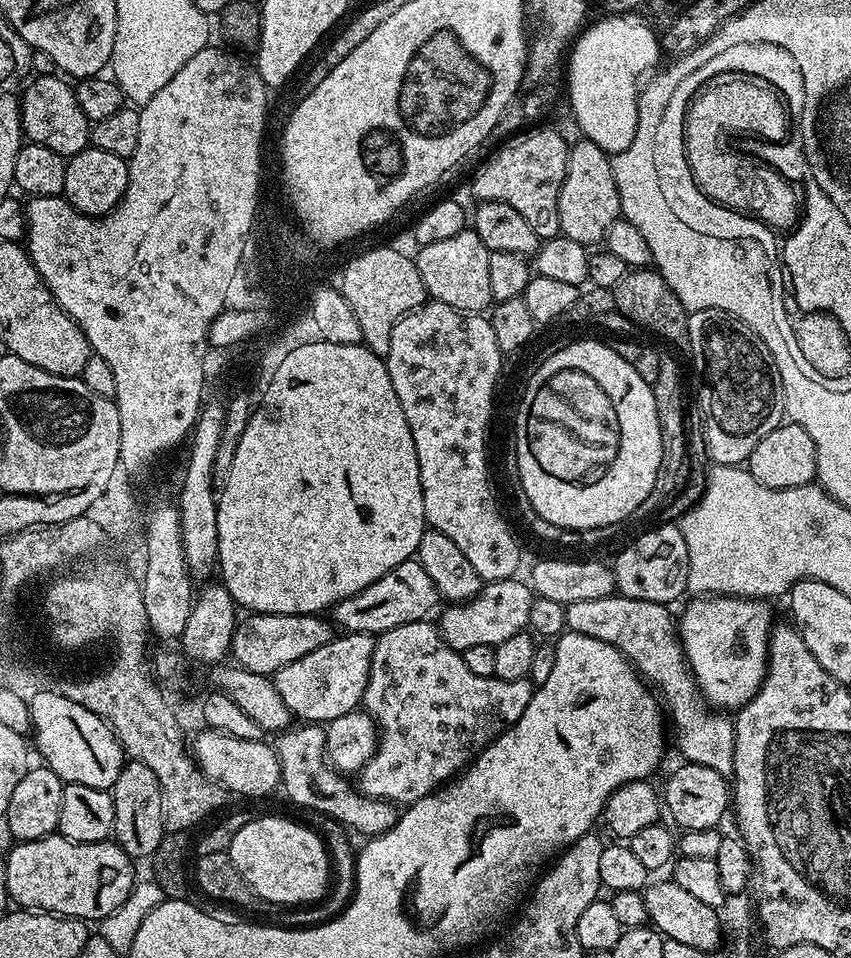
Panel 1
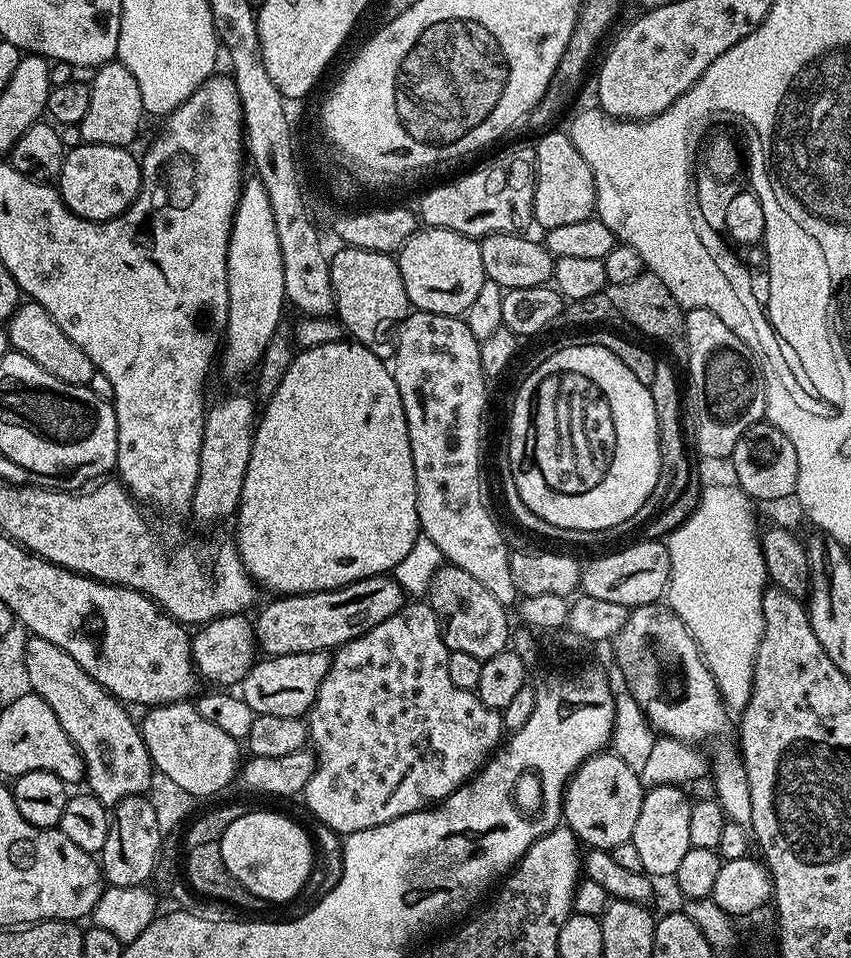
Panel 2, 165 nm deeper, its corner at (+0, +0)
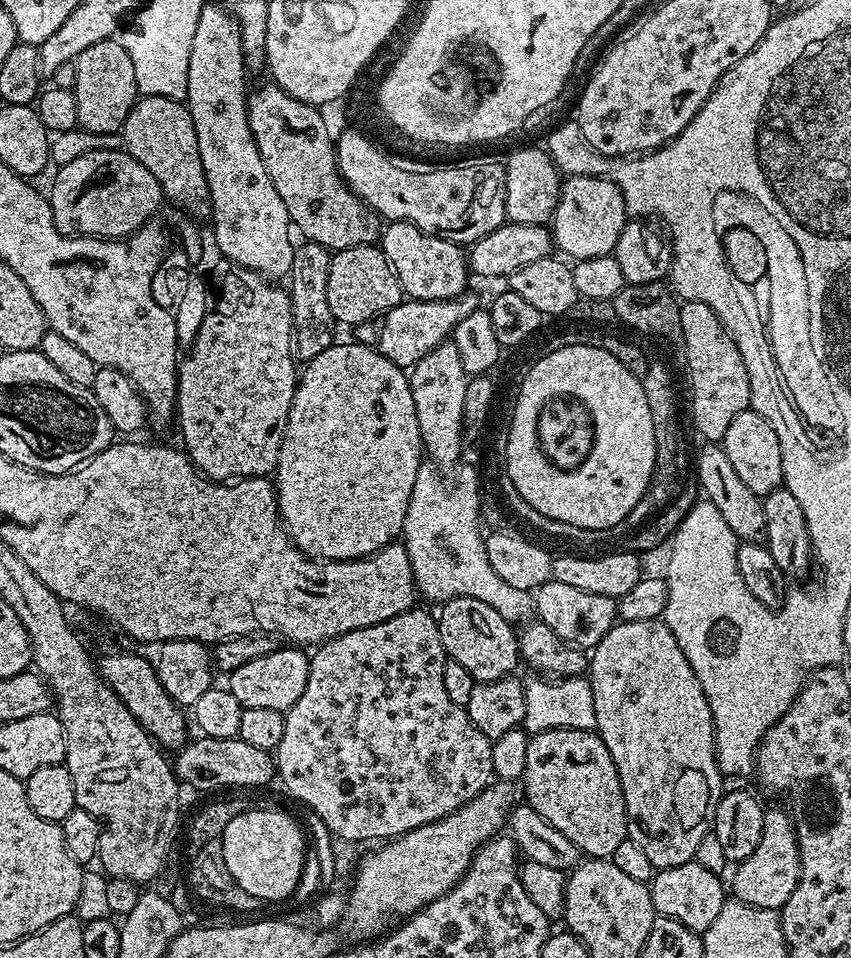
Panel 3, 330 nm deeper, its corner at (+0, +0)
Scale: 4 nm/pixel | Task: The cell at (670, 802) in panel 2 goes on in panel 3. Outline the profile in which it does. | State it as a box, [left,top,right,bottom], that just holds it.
[590,619,725,869]

